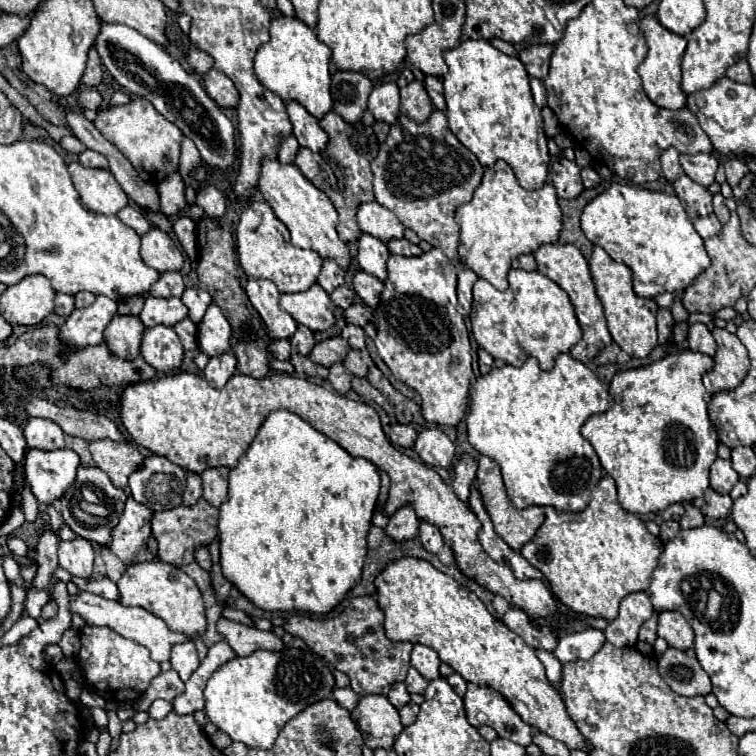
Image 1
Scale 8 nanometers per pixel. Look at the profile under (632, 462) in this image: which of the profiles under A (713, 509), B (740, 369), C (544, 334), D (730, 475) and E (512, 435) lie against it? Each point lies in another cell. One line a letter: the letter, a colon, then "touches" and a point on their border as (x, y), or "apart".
A: touches (702, 496)
B: touches (707, 373)
C: apart
D: touches (709, 471)
E: touches (587, 439)

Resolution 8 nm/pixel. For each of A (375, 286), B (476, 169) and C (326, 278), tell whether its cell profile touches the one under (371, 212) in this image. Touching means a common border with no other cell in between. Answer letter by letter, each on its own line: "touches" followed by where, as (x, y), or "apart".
A: apart
B: touches (390, 211)
C: apart

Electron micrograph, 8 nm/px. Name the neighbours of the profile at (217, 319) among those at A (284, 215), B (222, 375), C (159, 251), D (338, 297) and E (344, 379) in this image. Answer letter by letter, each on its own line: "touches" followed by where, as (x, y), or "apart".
A: apart
B: touches (221, 353)
C: apart
D: apart
E: apart

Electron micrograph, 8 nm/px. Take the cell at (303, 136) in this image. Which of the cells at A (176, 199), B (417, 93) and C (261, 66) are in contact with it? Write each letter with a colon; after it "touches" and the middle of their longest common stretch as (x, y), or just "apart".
A: apart
B: apart
C: touches (304, 107)

